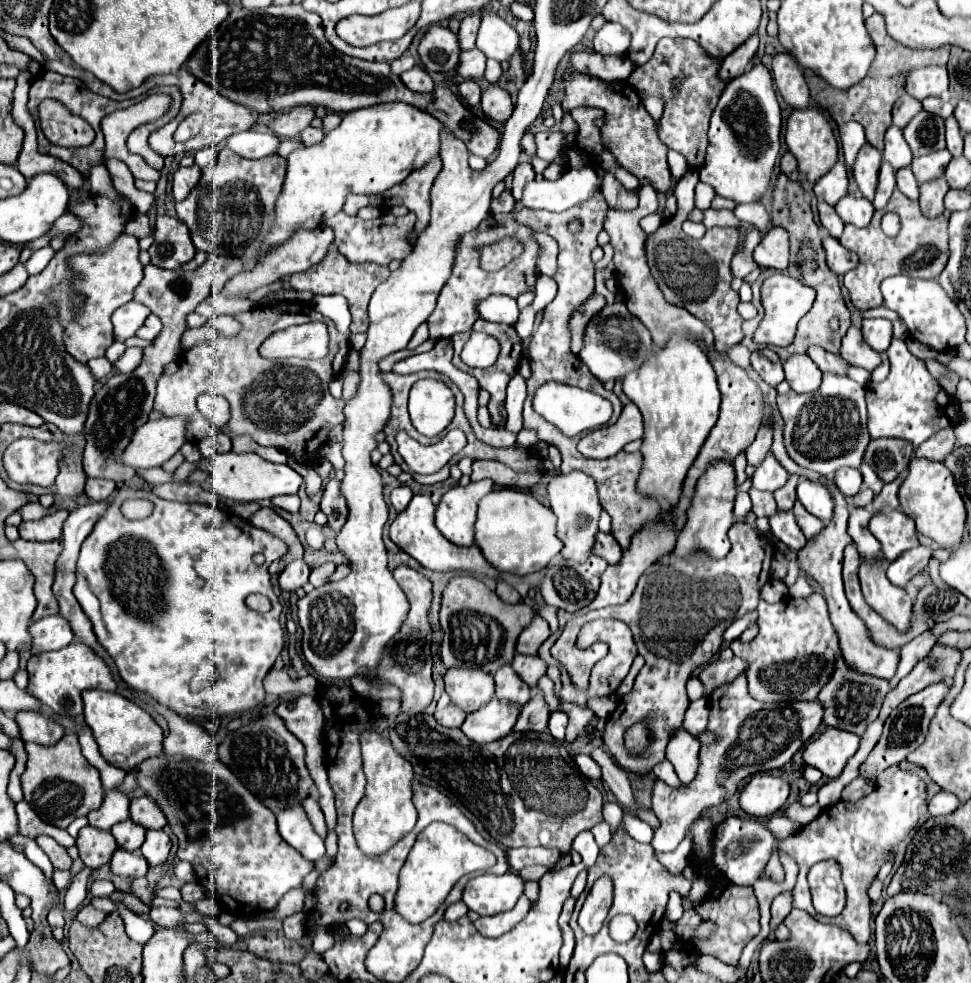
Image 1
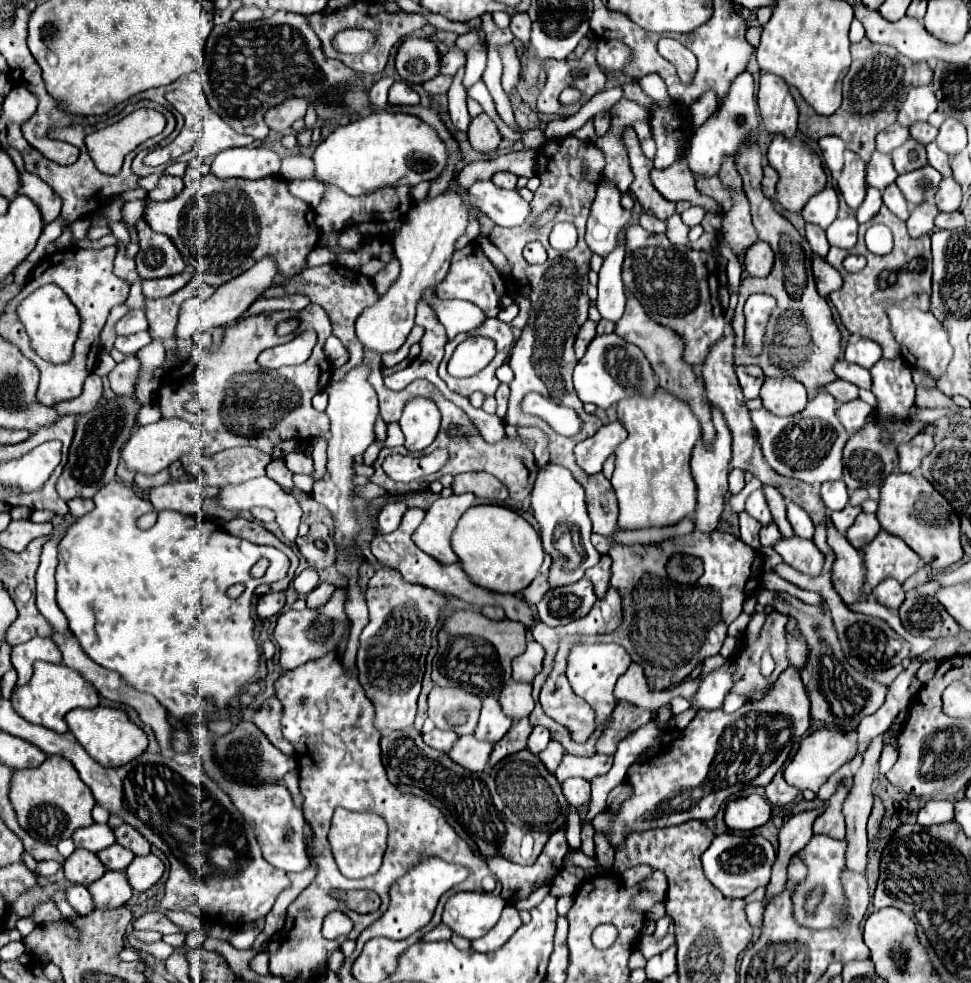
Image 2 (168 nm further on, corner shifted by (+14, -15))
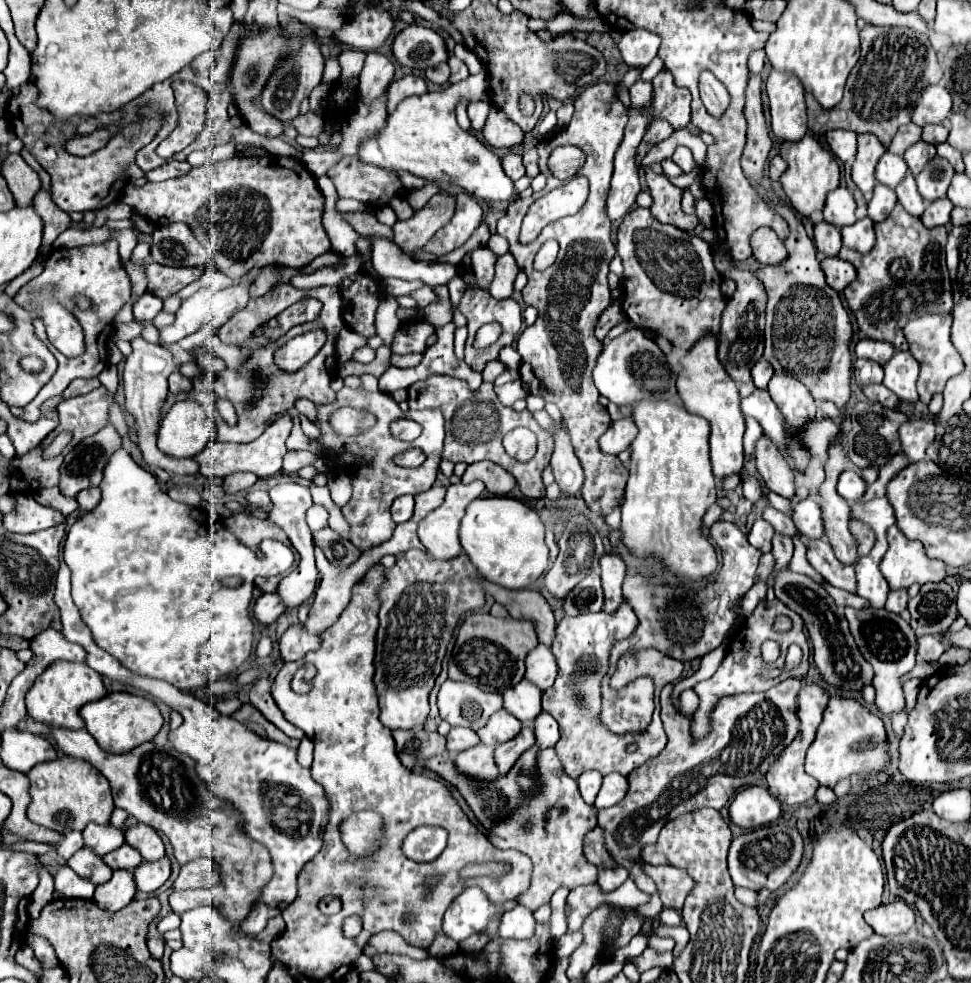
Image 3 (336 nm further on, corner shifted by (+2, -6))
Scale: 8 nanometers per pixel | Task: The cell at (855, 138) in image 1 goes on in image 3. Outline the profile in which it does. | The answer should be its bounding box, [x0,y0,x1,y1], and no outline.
[826,130,856,164]

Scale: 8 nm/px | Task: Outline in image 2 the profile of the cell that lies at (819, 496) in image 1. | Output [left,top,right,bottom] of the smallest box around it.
[788,501,814,539]

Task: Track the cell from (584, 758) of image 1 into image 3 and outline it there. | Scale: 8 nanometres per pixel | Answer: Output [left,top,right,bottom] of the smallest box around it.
[578,770,602,806]

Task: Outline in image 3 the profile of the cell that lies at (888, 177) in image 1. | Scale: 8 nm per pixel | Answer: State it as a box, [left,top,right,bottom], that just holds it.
[868,184,896,222]

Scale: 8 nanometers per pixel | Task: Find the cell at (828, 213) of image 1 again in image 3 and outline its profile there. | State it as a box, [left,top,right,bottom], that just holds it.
[814,222,842,256]

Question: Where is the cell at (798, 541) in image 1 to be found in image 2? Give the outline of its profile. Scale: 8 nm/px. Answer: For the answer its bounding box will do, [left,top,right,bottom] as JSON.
[772,539,822,575]

